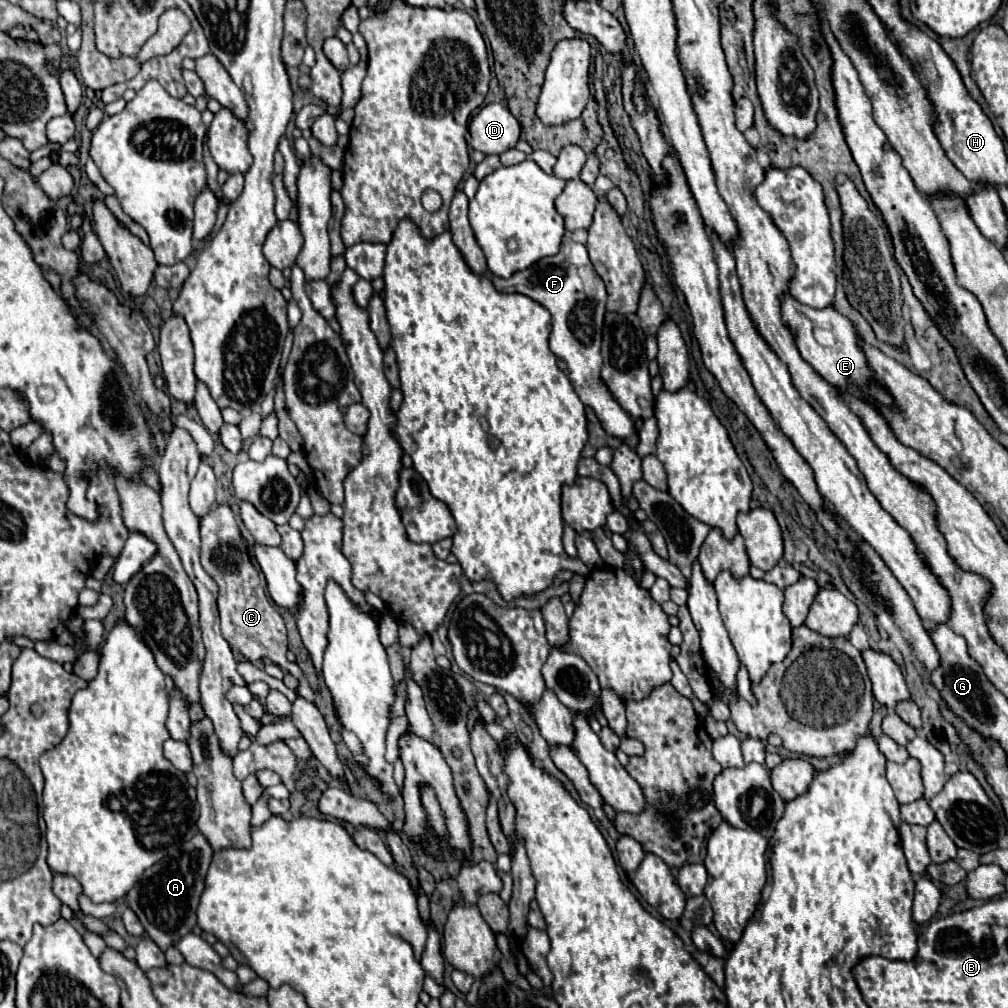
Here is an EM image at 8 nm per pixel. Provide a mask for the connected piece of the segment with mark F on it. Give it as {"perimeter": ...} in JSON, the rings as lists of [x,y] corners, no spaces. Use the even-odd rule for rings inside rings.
{"perimeter":[[[564,237],[562,247],[556,255],[544,257],[532,267],[514,273],[508,279],[492,277],[492,281],[498,291],[528,295],[550,311],[552,323],[554,323],[554,329],[550,331],[550,339],[548,339],[550,351],[568,365],[568,377],[574,385],[574,391],[578,393],[584,405],[594,409],[602,429],[608,435],[624,441],[630,449],[636,449],[638,431],[634,427],[634,419],[618,405],[618,401],[612,397],[610,389],[606,387],[600,375],[602,371],[600,345],[602,345],[602,327],[604,327],[604,315],[606,315],[606,287],[600,275],[596,273],[596,269],[592,267],[586,247],[582,243],[572,241],[570,237]],[[582,267],[586,267],[586,311],[584,311]]]}

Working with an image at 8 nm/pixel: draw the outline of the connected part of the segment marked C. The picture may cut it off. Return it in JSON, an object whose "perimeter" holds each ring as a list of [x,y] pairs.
{"perimeter":[[[220,503],[212,505],[212,509],[200,519],[200,539],[202,539],[200,563],[204,571],[218,585],[218,611],[222,619],[224,639],[246,661],[256,663],[256,657],[266,657],[272,663],[286,669],[288,673],[292,673],[300,681],[298,695],[308,701],[314,701],[314,691],[310,689],[302,671],[298,669],[298,665],[286,659],[286,651],[288,651],[286,625],[266,595],[266,585],[260,577],[260,571],[252,563],[252,555],[248,549],[250,545],[240,533],[234,511],[228,505],[220,505]]]}

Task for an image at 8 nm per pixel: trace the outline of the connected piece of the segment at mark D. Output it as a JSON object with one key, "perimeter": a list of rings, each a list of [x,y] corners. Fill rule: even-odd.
{"perimeter":[[[488,103],[470,121],[472,147],[486,155],[500,155],[516,147],[520,139],[520,123],[500,103]]]}

